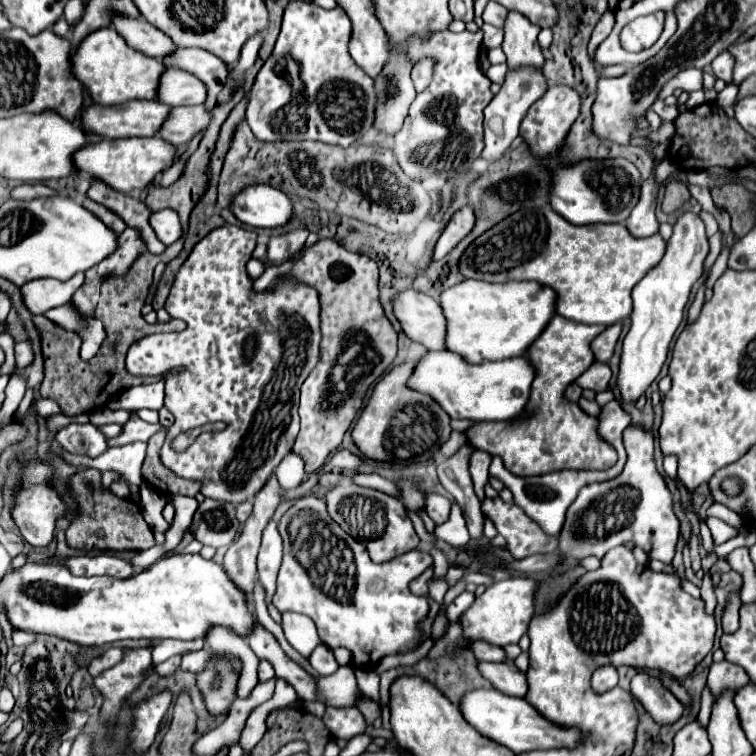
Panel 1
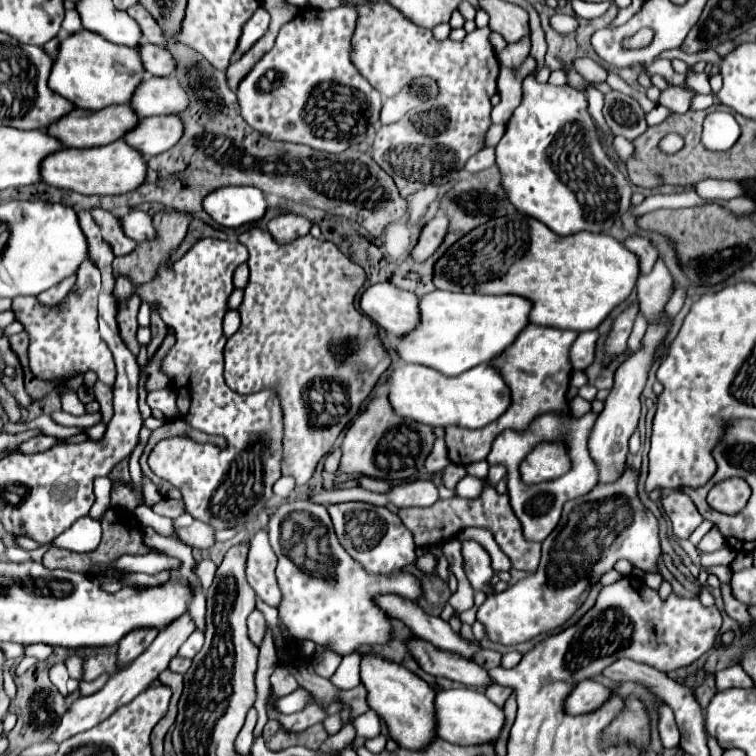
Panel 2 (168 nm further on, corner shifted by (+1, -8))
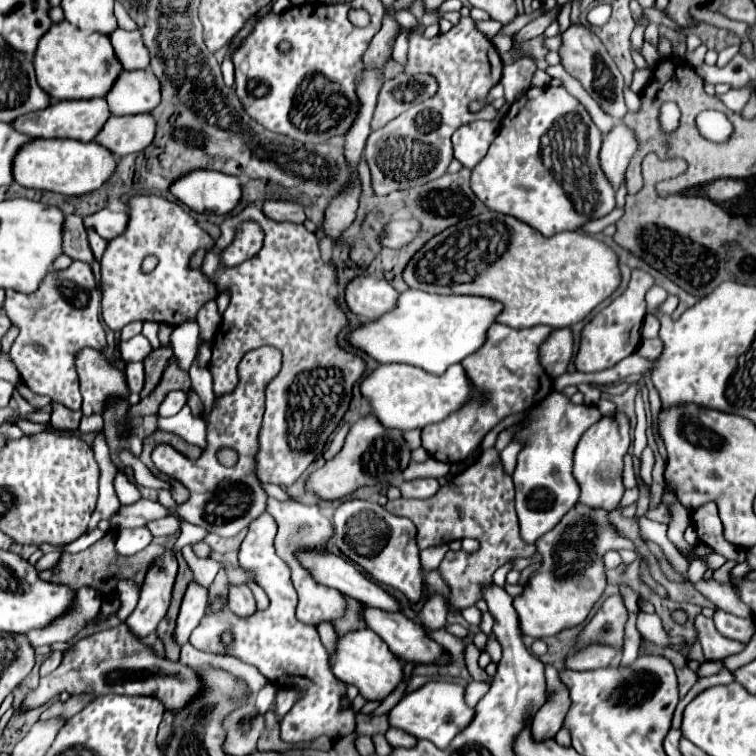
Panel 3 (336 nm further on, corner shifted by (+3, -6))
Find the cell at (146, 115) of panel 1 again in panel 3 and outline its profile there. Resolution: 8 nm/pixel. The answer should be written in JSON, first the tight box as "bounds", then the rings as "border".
{"bounds":[13,99,109,141],"border":[[[89,99],[89,101],[55,101],[51,105],[47,105],[45,109],[37,111],[37,113],[25,113],[25,117],[17,117],[17,121],[13,123],[13,127],[19,133],[27,133],[27,137],[61,137],[61,139],[77,139],[77,141],[91,141],[101,127],[105,125],[105,121],[109,119],[109,109],[105,99]]]}

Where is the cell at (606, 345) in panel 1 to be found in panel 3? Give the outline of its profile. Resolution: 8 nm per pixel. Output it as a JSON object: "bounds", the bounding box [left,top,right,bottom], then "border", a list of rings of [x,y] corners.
{"bounds":[539,329,573,379],"border":[[[555,329],[541,343],[539,361],[541,367],[551,375],[551,379],[563,375],[573,357],[573,337],[569,329]]]}

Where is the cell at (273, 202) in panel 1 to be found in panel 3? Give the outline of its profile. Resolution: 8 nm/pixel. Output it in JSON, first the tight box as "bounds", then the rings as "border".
{"bounds":[171,169,241,215],"border":[[[193,169],[193,173],[187,173],[187,177],[179,177],[175,183],[171,183],[171,193],[191,211],[227,215],[241,199],[241,181],[233,175],[217,173],[215,169]]]}

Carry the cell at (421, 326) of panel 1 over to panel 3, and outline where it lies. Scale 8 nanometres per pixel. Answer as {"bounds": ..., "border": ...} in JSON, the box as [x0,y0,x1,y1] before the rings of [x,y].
{"bounds":[345,275,399,323],"border":[[[357,275],[345,287],[347,307],[365,323],[391,311],[399,293],[383,279],[373,275]]]}

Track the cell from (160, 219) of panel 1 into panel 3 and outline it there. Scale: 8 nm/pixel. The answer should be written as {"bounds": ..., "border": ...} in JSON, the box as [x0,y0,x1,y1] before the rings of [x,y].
{"bounds":[83,209,127,239],"border":[[[101,209],[93,215],[87,215],[83,217],[85,221],[85,229],[95,229],[103,239],[113,239],[117,235],[121,235],[127,227],[127,213],[121,211],[121,213],[113,213],[109,209]]]}

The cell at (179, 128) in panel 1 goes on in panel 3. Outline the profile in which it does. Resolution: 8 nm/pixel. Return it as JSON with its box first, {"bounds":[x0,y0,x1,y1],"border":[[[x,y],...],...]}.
{"bounds":[95,113,155,157],"border":[[[149,113],[135,117],[109,117],[95,143],[109,149],[113,155],[123,157],[145,149],[155,137],[155,119]]]}

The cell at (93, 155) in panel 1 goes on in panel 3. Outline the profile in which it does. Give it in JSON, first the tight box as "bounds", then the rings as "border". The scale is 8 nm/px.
{"bounds":[13,139,115,195],"border":[[[33,139],[29,141],[29,145],[21,147],[21,153],[17,153],[17,157],[13,157],[13,181],[19,183],[21,187],[27,189],[39,189],[39,191],[55,191],[61,195],[83,195],[83,193],[91,193],[95,189],[99,189],[115,171],[115,155],[109,153],[105,147],[97,145],[97,143],[79,143],[79,141],[61,141],[61,139],[49,139],[49,141],[41,141],[41,139]]]}

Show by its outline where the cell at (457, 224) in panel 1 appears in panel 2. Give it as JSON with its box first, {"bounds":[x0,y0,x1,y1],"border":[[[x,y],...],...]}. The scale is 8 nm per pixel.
{"bounds":[411,213,447,261],"border":[[[437,213],[435,219],[431,219],[423,231],[421,231],[421,237],[419,237],[419,243],[417,247],[413,249],[411,257],[415,261],[425,261],[429,259],[437,247],[443,243],[443,235],[447,235],[447,215],[443,213]]]}

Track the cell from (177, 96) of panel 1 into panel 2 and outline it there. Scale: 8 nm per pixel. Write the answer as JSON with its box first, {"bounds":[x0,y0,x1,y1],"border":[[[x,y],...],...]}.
{"bounds":[131,77,187,117],"border":[[[149,77],[137,87],[131,107],[139,117],[181,113],[187,107],[187,91],[175,77]]]}

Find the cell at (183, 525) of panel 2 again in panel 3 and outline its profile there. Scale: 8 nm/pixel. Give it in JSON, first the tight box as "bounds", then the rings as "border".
{"bounds":[147,517,179,537],"border":[[[163,517],[161,521],[151,521],[147,525],[147,529],[151,531],[153,537],[159,537],[159,535],[173,535],[177,529],[179,529],[179,521],[175,517]]]}

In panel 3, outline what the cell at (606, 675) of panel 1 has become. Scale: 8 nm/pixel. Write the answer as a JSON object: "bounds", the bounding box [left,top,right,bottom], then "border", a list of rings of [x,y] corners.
{"bounds":[531,663,571,741],"border":[[[545,663],[545,679],[547,679],[547,703],[537,711],[531,723],[531,733],[535,741],[541,741],[541,739],[545,741],[555,737],[571,705],[569,693],[561,685],[557,667],[553,663]]]}

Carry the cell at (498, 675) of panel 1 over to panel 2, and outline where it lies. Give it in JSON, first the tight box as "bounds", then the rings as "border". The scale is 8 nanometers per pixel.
{"bounds":[409,637,493,689],"border":[[[419,637],[409,641],[409,649],[417,659],[417,663],[435,677],[447,677],[451,681],[459,681],[463,685],[481,687],[481,689],[493,685],[493,679],[489,677],[487,669],[479,667],[475,661],[459,659],[459,655],[439,651],[437,647],[433,647],[431,643]]]}

